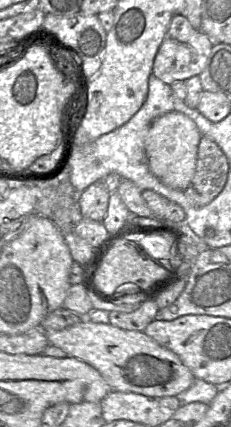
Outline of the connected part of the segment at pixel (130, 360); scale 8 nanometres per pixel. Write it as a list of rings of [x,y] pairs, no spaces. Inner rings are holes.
[[[82,320],[59,331],[44,332],[49,344],[96,368],[112,390],[134,392],[148,397],[177,396],[188,389],[195,379],[174,352],[143,331],[124,330],[110,323]]]

